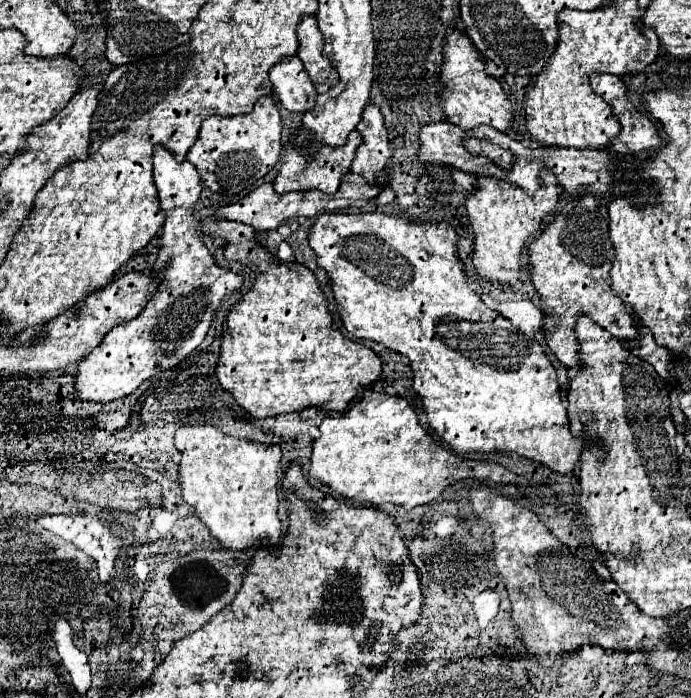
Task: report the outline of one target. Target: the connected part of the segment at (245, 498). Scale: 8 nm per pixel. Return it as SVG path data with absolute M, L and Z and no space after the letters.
M182 426L176 432L176 448L182 454L180 460L180 488L182 498L194 506L198 518L210 528L210 534L232 550L244 550L252 542L278 544L282 536L282 526L276 514L278 508L278 464L280 464L280 446L260 444L252 440L240 440L222 434L218 428L204 426Z

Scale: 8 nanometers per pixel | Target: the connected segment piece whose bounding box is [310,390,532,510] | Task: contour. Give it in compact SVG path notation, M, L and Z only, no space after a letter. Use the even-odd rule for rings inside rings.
M364 390L350 410L340 416L326 416L318 430L320 436L312 444L310 476L350 500L370 502L374 506L392 502L404 510L412 510L414 506L432 502L446 486L464 478L486 478L532 490L522 476L516 476L500 464L476 462L432 444L412 406L404 398L386 392Z

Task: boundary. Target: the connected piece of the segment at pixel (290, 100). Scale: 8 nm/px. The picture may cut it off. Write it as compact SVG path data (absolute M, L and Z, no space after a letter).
M288 56L276 62L270 68L270 80L274 94L286 110L308 112L316 104L318 92L298 56Z

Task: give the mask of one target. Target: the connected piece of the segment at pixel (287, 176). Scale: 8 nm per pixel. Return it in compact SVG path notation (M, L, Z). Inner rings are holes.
M296 130L288 142L284 144L284 152L282 152L282 164L280 164L280 172L274 180L274 188L278 194L286 194L286 192L304 192L304 190L322 190L326 194L332 194L338 190L338 184L340 184L340 178L350 170L350 164L354 160L354 154L356 154L356 148L360 146L362 142L362 136L358 130L352 130L346 138L346 144L344 146L338 146L338 148L332 148L332 146L320 146L314 154L308 154L304 150L304 142L312 140L312 132L310 130Z

